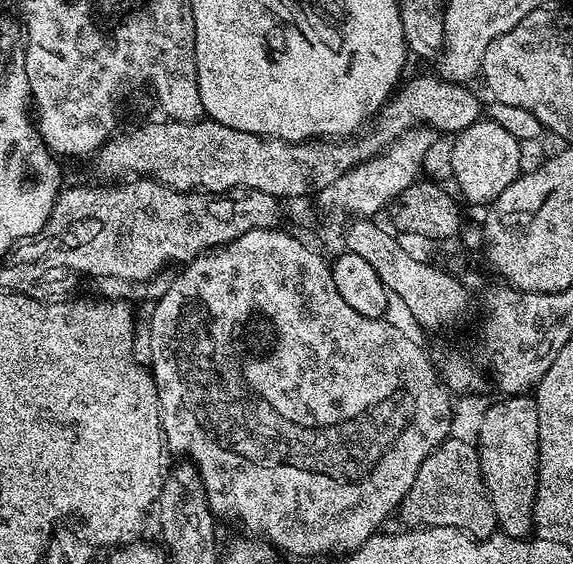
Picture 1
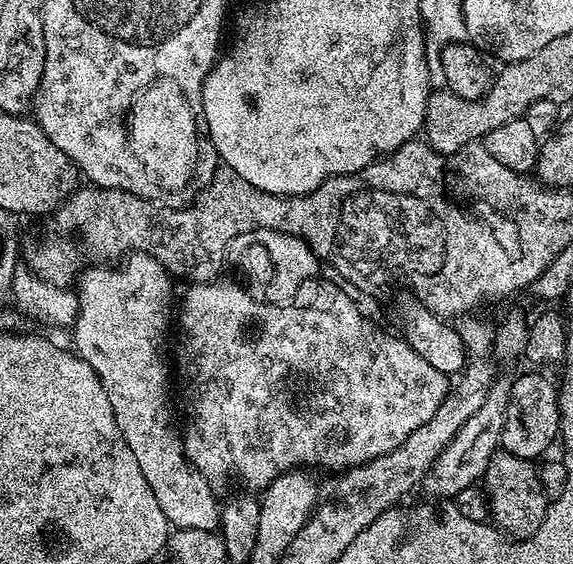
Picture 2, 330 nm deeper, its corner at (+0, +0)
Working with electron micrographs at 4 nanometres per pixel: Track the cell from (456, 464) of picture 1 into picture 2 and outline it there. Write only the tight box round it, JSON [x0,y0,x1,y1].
[482,450,550,540]

